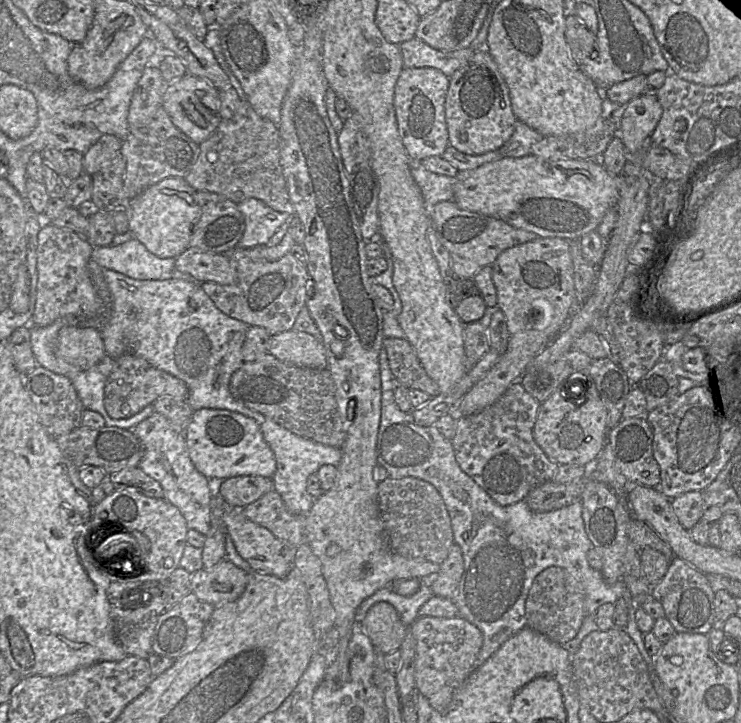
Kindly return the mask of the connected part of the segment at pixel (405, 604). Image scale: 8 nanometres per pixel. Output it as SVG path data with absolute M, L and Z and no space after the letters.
M432 574L429 577L420 579L421 585L419 590L411 596L402 596L390 587L376 591L360 604L356 612L356 620L361 621L374 604L384 601L390 603L397 610L401 621L410 628L419 617L419 609L434 596L431 590L431 583L436 576L437 574Z

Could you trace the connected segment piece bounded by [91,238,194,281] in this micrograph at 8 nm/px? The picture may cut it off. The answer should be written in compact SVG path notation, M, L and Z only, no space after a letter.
M136 238L117 246L94 247L91 259L103 269L133 279L194 281L191 275L176 268L176 258L159 258Z

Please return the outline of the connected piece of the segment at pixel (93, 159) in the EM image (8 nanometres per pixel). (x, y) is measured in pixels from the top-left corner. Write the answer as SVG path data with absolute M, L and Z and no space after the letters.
M103 135L87 153L84 154L84 172L92 176L106 168L121 155L123 140L114 135Z

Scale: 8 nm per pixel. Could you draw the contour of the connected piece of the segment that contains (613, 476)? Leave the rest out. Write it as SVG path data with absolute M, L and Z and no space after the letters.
M633 417L633 418L624 418L622 419L614 428L609 430L608 435L607 435L607 442L600 453L600 455L597 458L597 464L595 466L595 469L591 470L591 473L589 475L589 480L594 480L598 482L605 483L607 486L609 486L617 495L619 496L627 496L627 501L628 501L628 493L633 489L635 486L641 485L641 486L647 486L651 488L657 488L661 482L661 471L660 471L660 466L657 463L656 459L654 458L653 454L653 431L652 428L647 420L646 417Z

